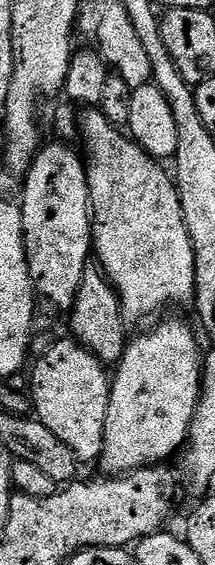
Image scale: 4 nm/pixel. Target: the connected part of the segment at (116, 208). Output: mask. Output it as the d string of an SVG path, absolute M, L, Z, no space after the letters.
M100 109L86 110L79 119L79 135L85 138L85 151L87 156L87 170L89 172L89 205L93 217L93 245L96 262L104 268L105 274L113 283L113 288L117 290L117 295L121 298L121 308L126 320L149 319L152 315L157 315L160 311L165 311L168 307L181 307L184 303L192 304L197 293L197 282L195 281L195 253L191 245L191 237L187 233L187 225L183 221L183 209L181 208L181 198L177 192L177 185L172 174L164 171L162 164L158 160L151 158L138 143L122 128L116 127Z

